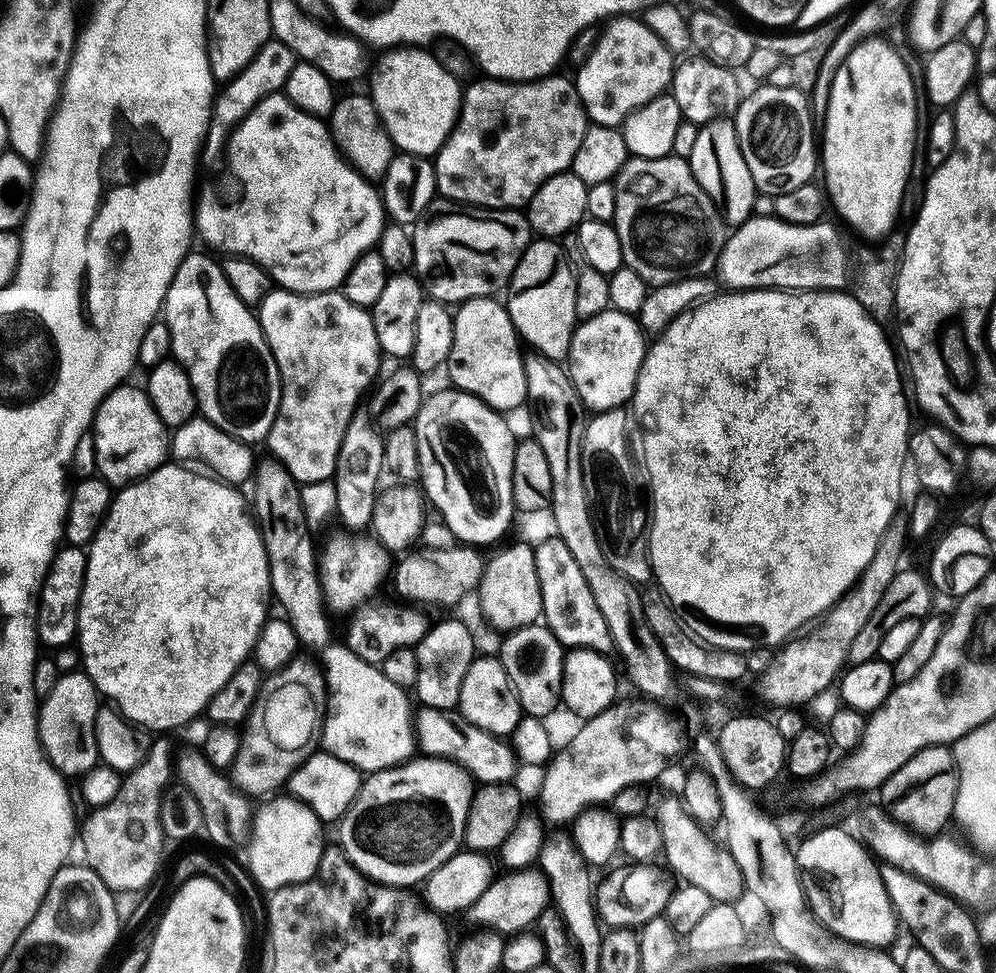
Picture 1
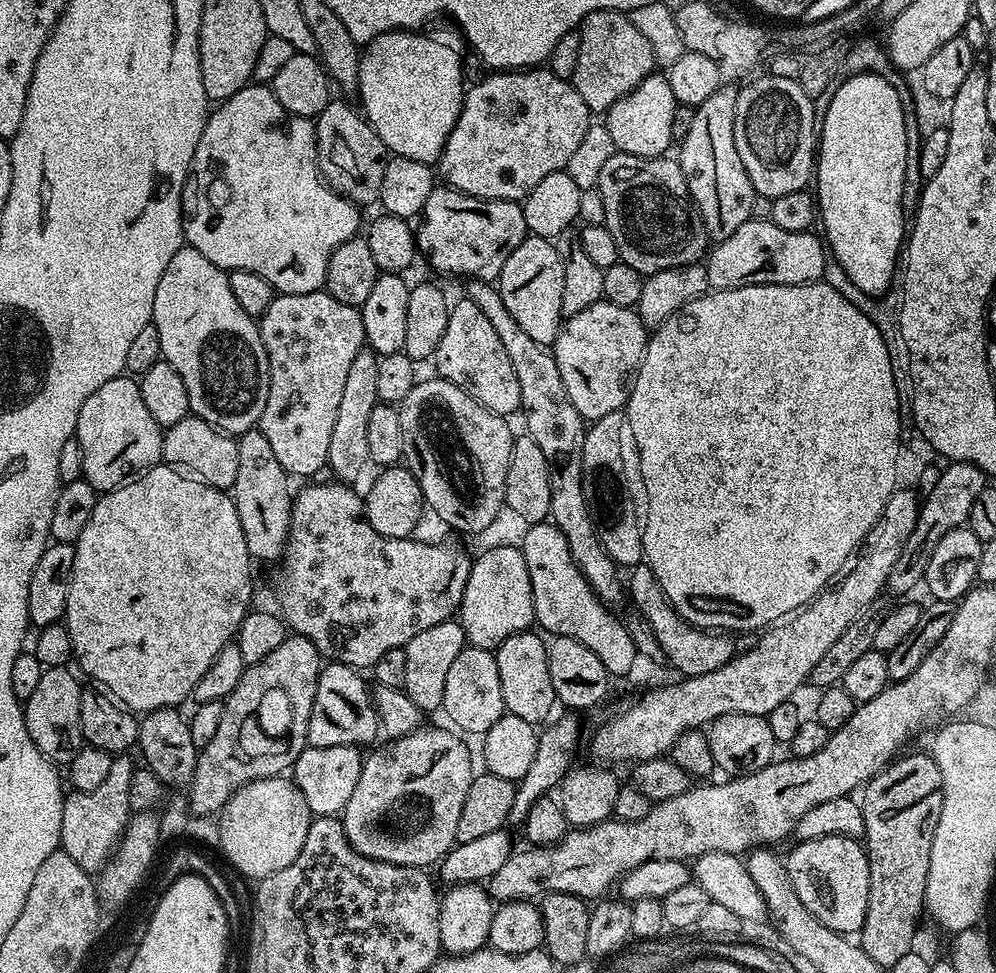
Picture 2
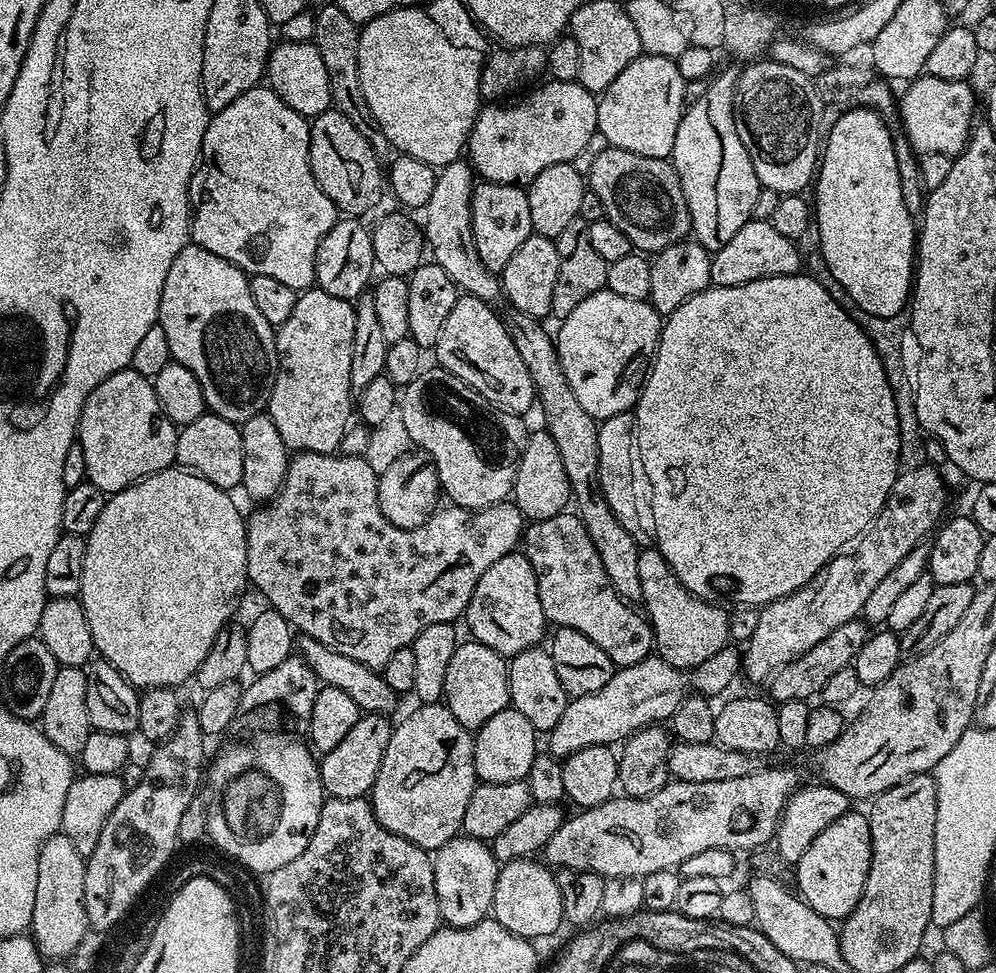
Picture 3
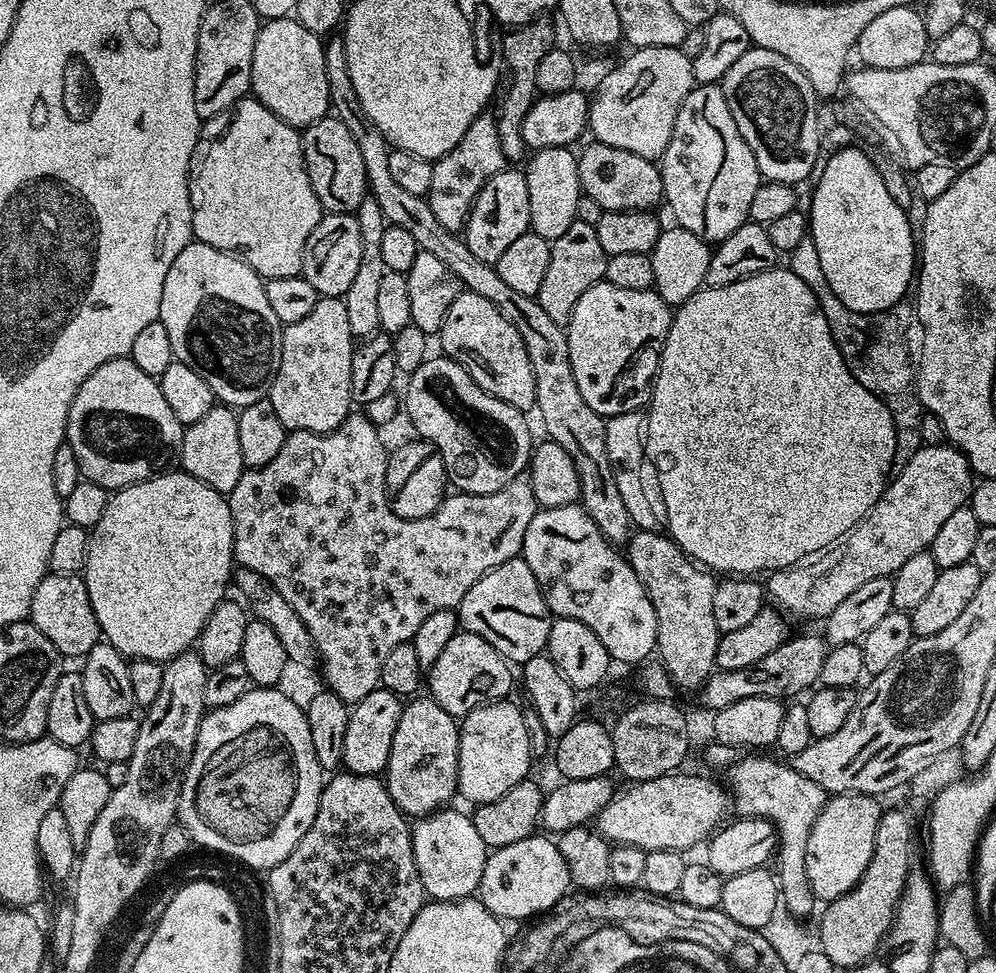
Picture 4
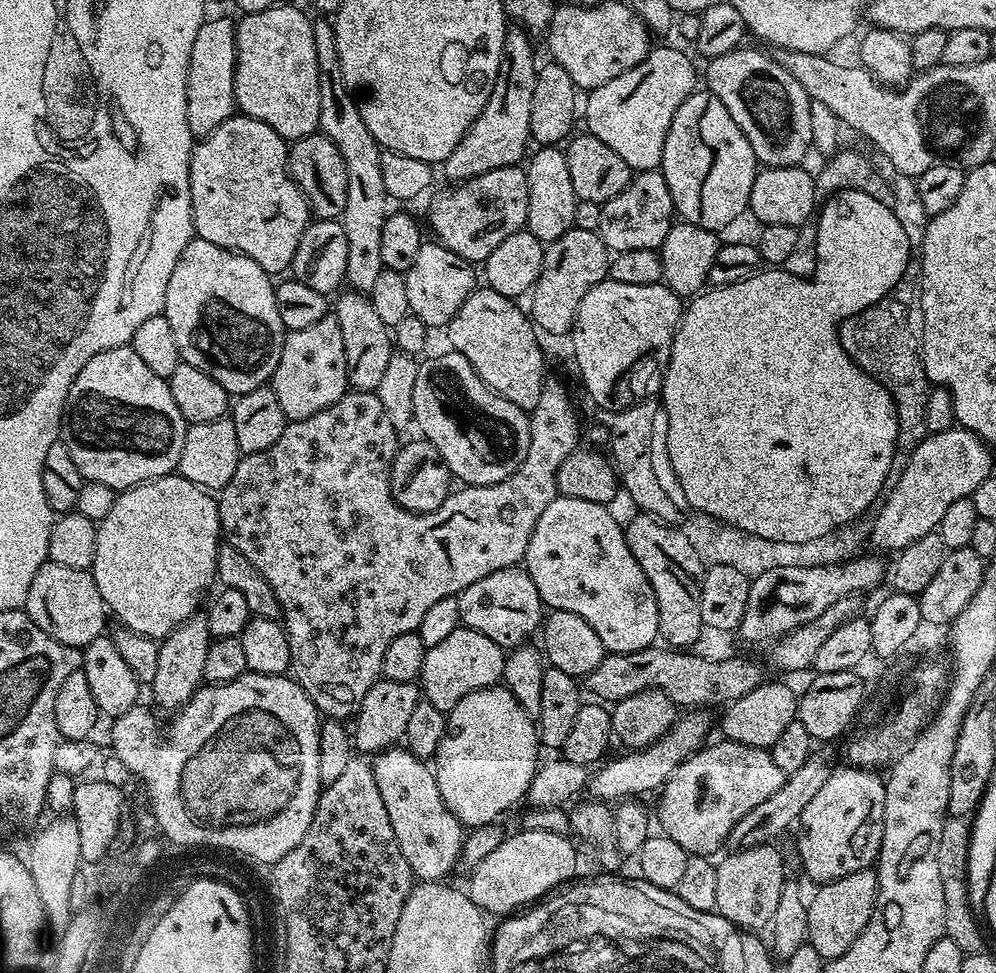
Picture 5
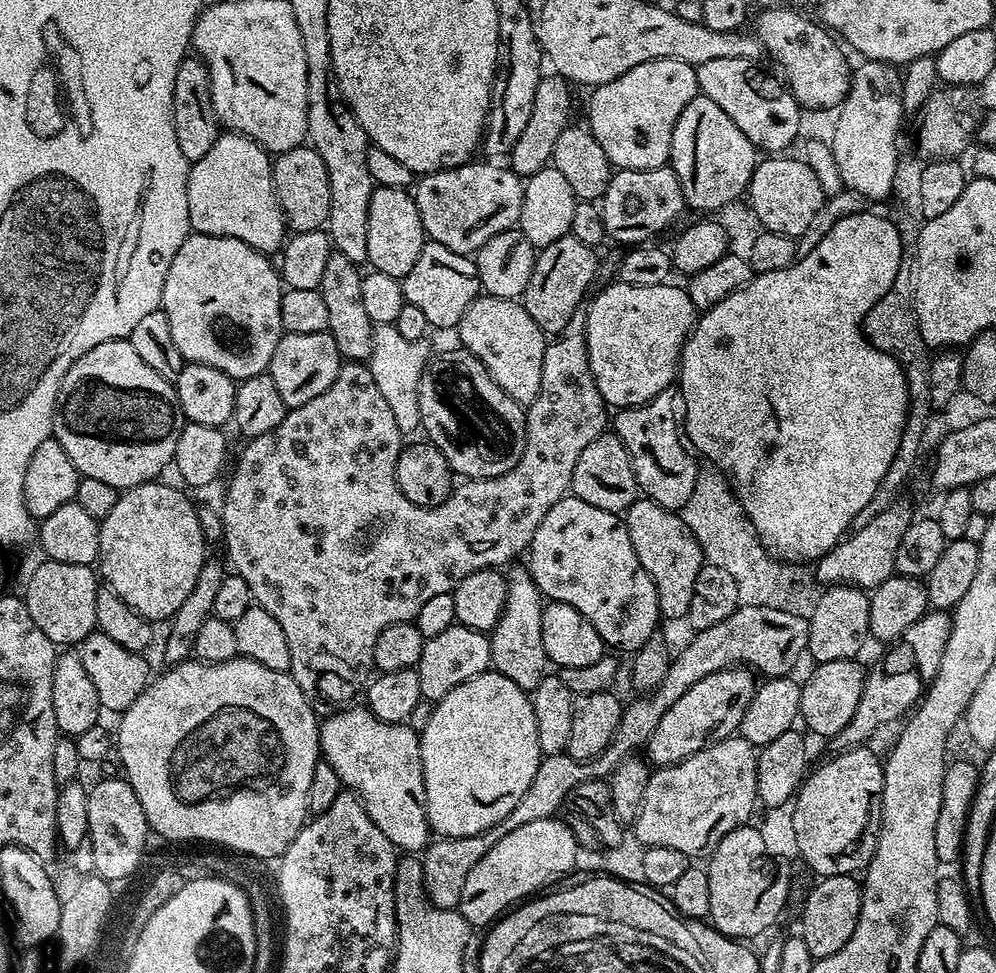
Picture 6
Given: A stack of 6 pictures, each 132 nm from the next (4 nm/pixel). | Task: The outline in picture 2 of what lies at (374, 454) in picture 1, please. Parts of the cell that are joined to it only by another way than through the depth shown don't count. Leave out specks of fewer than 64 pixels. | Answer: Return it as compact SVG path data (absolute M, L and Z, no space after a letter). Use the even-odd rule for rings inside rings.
M365 350L357 356L346 380L346 390L342 396L342 406L338 410L338 422L334 428L334 438L330 440L330 454L327 467L336 471L335 479L349 486L359 485L364 471L372 464L370 454L370 418L376 405L381 403L378 394L380 362L375 352Z

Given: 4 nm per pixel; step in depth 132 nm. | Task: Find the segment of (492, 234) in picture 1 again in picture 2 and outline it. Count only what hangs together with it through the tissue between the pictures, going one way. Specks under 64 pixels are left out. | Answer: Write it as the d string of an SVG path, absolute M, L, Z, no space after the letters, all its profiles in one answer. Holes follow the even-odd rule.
M451 186L433 187L426 198L422 211L420 228L418 224L418 248L421 253L428 255L432 268L436 272L449 272L452 276L468 276L472 280L492 282L497 279L506 266L506 258L514 254L514 246L518 246L529 235L524 217L524 209L515 200L483 200L471 196Z

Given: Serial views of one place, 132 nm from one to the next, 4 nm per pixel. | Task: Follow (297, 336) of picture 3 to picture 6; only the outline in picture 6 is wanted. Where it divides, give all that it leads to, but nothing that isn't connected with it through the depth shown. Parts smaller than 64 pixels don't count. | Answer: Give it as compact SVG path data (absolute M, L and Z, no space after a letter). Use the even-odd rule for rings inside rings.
M284 332L278 346L274 349L274 358L270 358L267 373L274 380L279 397L285 402L287 409L306 406L318 398L318 394L326 394L330 386L334 386L334 378L338 378L342 367L342 357L338 350L338 342L334 342L331 332L318 334L294 334Z

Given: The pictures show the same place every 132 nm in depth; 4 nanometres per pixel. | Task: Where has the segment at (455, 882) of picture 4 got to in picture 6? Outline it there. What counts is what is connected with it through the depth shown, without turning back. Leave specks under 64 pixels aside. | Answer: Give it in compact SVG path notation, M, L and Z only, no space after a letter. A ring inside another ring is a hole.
M366 706L360 708L348 708L336 710L333 716L323 717L320 724L320 754L321 757L330 766L334 766L334 774L338 774L341 785L349 792L355 792L356 797L362 802L362 806L366 810L366 814L370 818L370 822L374 822L374 826L378 826L378 830L382 830L382 834L386 834L386 838L390 838L393 846L404 854L420 854L428 847L430 843L430 829L428 827L428 815L426 814L426 786L422 778L422 758L420 757L420 734L410 727L406 722L402 724L387 724L382 722L370 709Z

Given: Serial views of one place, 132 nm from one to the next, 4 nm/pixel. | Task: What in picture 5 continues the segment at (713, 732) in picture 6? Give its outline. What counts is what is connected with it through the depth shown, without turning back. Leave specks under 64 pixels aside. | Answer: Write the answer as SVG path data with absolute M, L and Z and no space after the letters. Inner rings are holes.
M704 710L689 711L677 719L672 729L661 740L654 742L648 748L628 750L623 753L625 756L620 756L617 760L609 759L596 770L598 772L591 773L586 785L587 795L593 800L619 802L629 798L640 798L643 797L643 792L655 793L663 788L664 783L678 770L680 763L687 760L705 743L708 716L709 713Z

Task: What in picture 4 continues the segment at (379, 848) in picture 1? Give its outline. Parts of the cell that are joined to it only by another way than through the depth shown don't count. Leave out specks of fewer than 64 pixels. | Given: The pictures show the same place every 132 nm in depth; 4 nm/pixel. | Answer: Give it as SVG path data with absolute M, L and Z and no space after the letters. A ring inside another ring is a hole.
M412 698L404 704L398 720L398 730L394 730L394 746L390 746L390 758L386 769L386 783L390 798L408 818L427 816L447 805L458 789L458 750L460 749L460 729L457 717L446 714L431 698Z

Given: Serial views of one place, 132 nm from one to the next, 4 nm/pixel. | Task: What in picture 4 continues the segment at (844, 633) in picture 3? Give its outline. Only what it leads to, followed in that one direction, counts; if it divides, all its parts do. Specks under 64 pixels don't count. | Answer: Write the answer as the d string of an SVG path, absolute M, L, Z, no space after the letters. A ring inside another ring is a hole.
M823 635L795 636L785 640L778 650L770 650L770 654L754 662L754 666L742 666L742 670L729 672L713 671L703 688L699 689L699 703L717 713L734 702L742 702L742 698L761 696L783 701L784 696L796 698L799 692L807 693L819 681L822 662L826 662L830 648Z

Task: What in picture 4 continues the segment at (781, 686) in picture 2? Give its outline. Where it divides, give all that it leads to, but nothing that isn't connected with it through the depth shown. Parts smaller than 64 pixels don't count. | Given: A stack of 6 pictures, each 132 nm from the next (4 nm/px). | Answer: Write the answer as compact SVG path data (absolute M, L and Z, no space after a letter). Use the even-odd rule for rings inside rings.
M945 442L923 445L906 466L891 477L878 502L859 520L840 545L827 549L812 563L775 569L765 581L767 599L787 615L825 619L858 586L879 576L893 577L914 554L925 551L934 542L934 534L954 514L969 503L974 473L968 459Z

